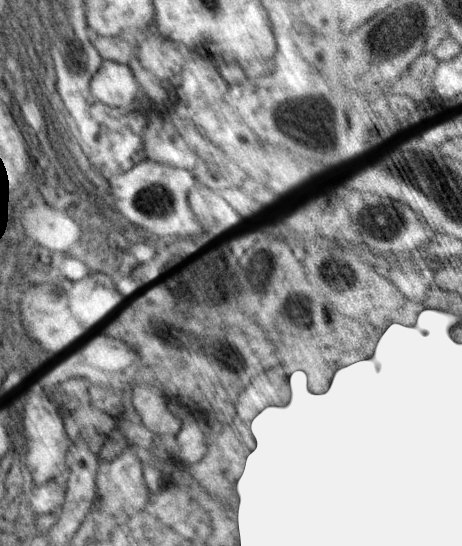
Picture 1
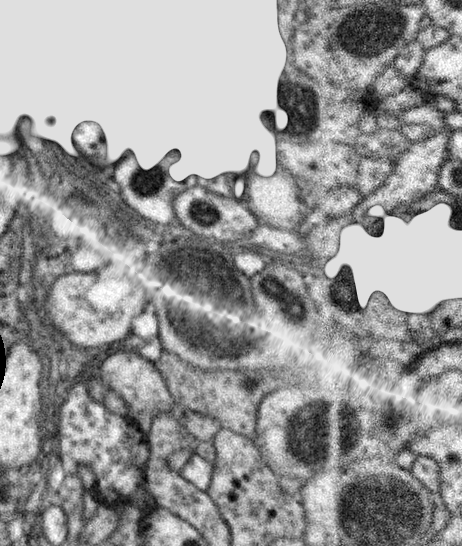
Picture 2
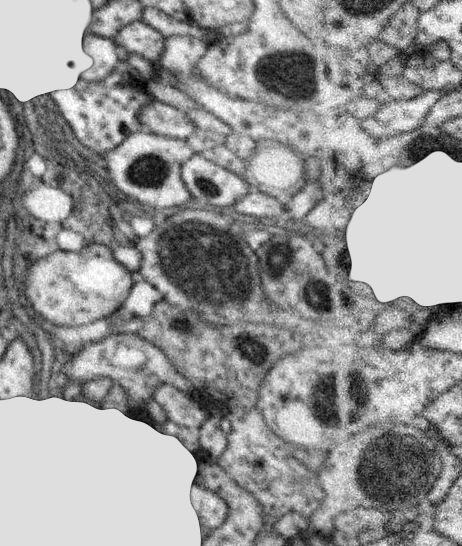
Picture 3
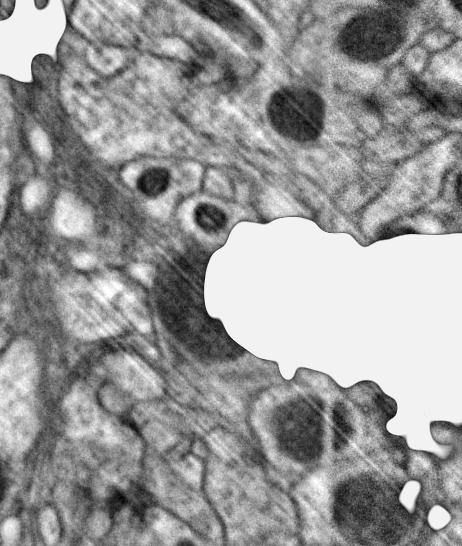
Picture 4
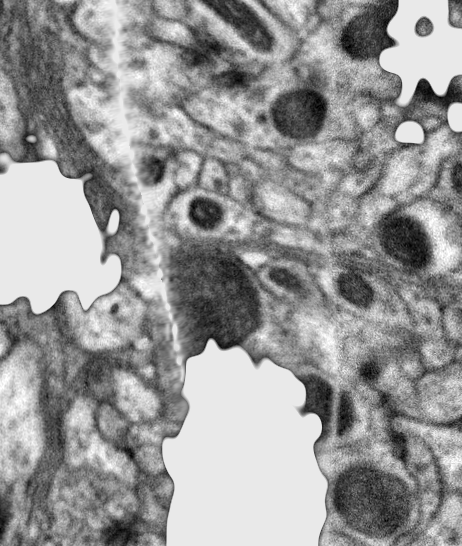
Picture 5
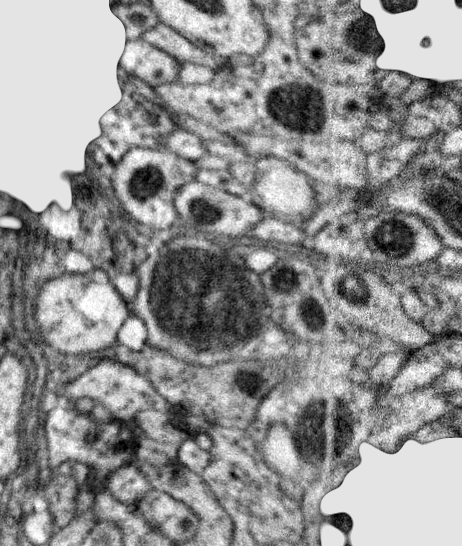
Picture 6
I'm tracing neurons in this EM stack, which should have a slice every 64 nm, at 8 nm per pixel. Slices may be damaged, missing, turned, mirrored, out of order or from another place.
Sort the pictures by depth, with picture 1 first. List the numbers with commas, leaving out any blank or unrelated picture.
1, 3, 6, 2, 4, 5

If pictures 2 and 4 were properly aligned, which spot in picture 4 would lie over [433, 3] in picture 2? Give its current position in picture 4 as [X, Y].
[439, 6]

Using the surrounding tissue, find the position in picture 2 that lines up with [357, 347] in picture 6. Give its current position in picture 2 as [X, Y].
[353, 351]

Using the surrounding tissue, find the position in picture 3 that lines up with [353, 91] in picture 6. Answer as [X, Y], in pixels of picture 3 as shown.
[342, 59]

